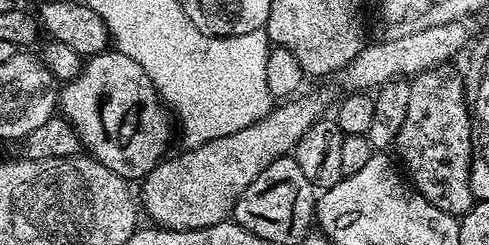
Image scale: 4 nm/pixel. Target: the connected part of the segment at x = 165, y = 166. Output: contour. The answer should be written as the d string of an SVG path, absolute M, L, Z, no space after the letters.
M316 94L286 99L268 115L256 119L248 127L232 131L220 139L187 148L179 157L167 156L159 161L147 177L142 178L140 209L151 217L155 226L163 229L203 229L227 220L233 214L240 195L278 157L293 154L300 135L308 131L322 116L322 101Z

